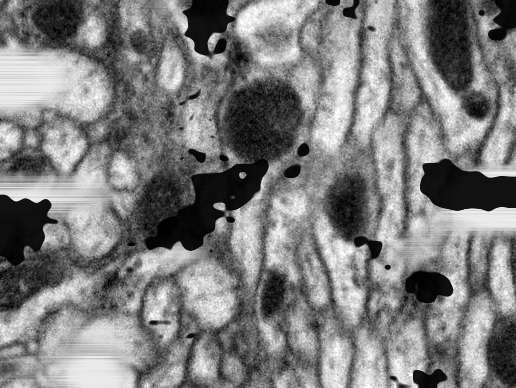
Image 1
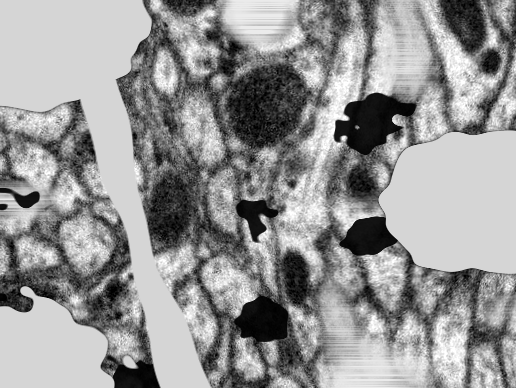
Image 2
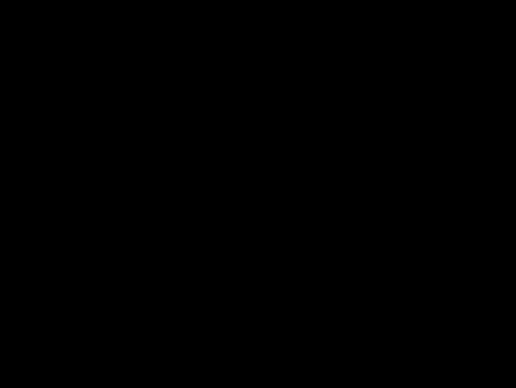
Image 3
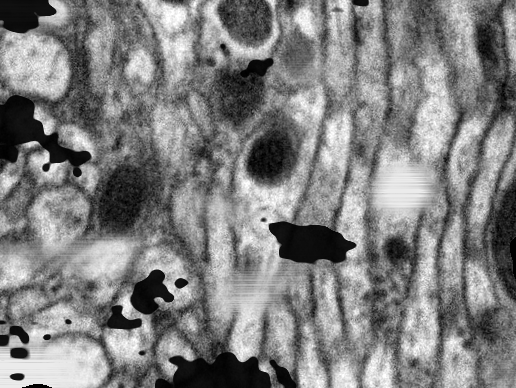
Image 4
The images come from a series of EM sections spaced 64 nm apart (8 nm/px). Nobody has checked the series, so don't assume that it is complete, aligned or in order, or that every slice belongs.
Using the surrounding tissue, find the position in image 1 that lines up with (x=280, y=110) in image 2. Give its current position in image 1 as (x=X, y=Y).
(x=276, y=127)

